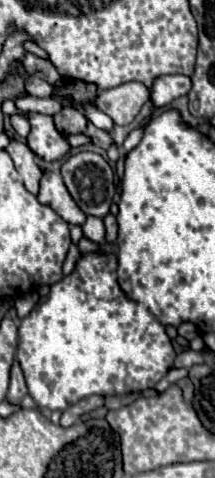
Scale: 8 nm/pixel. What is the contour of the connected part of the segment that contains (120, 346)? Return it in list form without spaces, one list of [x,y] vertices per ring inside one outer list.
[[[91,252],[75,264],[69,276],[51,286],[45,302],[37,304],[31,314],[21,320],[17,360],[35,404],[47,410],[67,410],[71,404],[93,394],[113,396],[153,388],[173,366],[175,350],[165,326],[149,308],[131,300],[121,290],[117,282],[117,256]]]

